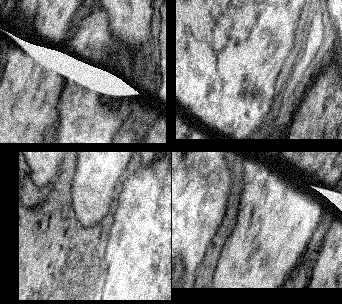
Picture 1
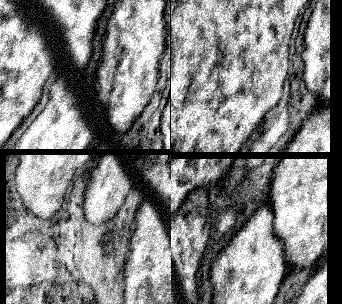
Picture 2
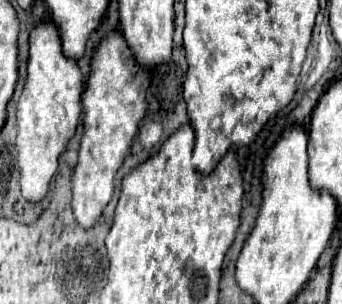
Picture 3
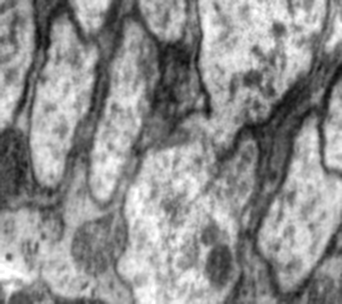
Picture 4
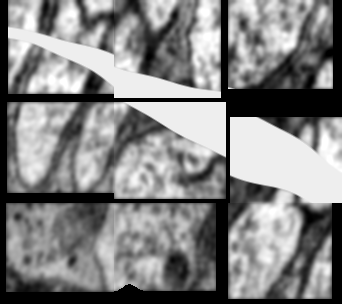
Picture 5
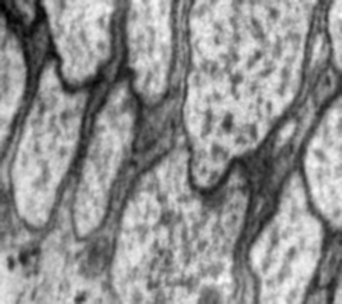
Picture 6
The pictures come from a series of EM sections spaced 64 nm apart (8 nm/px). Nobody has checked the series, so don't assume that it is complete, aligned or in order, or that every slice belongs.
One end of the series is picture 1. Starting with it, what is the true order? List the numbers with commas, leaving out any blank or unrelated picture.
1, 3, 4, 5, 6, 2

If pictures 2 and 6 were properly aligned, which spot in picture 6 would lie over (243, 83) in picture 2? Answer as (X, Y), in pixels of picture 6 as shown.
(266, 71)

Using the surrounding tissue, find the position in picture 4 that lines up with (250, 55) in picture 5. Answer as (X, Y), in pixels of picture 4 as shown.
(263, 83)

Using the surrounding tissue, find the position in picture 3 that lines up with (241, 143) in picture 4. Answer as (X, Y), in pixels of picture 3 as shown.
(226, 169)

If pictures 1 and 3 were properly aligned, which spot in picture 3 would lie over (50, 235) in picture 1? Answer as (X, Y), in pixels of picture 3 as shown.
(48, 234)

